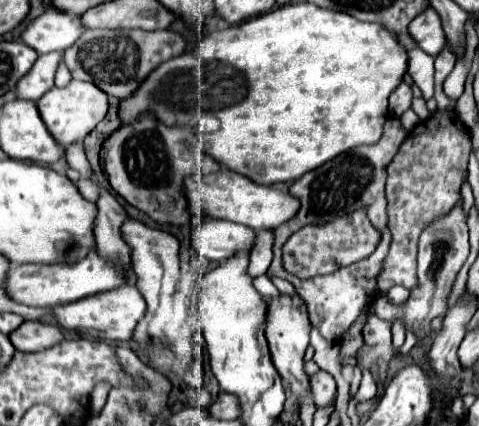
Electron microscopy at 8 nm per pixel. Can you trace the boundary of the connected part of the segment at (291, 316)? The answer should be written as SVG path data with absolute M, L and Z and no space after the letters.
M280 294L278 298L268 300L268 318L266 318L266 340L270 346L272 362L282 378L290 382L290 388L296 396L308 394L308 378L302 370L302 358L310 342L310 318L308 308L304 306L304 300L298 294L286 296Z

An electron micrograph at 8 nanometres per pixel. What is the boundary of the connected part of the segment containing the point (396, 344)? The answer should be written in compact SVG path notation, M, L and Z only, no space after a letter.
M397 319L393 324L392 324L392 343L393 347L395 349L399 349L406 337L406 330L405 330L405 325L404 322Z

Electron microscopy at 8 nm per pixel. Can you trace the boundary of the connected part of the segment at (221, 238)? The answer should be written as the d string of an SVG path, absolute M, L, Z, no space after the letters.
M204 220L192 234L192 244L200 256L224 262L240 252L252 252L256 232L228 220Z

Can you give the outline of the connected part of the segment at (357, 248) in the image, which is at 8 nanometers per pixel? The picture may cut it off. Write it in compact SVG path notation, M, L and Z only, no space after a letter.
M356 210L352 214L334 218L332 222L320 226L304 226L296 234L288 238L282 250L284 270L298 278L312 278L318 274L330 274L342 266L362 260L370 256L380 240L380 232L368 222L364 210Z

